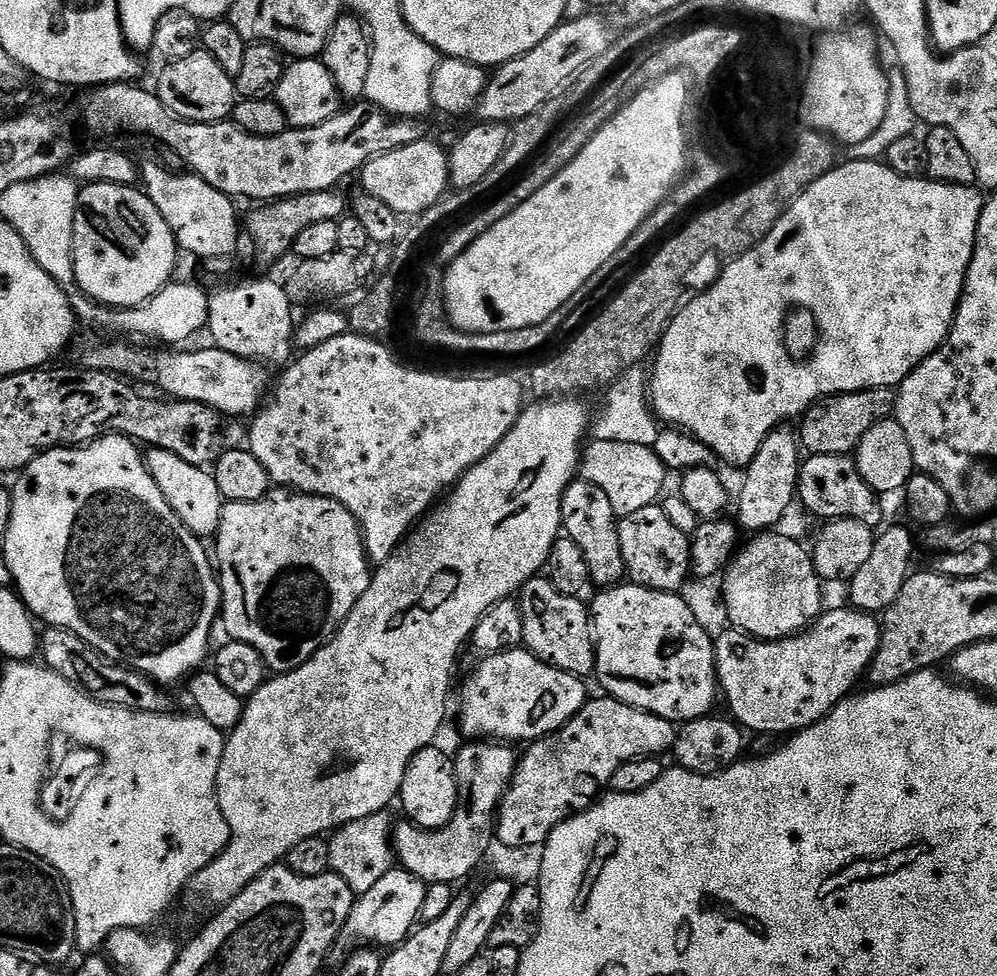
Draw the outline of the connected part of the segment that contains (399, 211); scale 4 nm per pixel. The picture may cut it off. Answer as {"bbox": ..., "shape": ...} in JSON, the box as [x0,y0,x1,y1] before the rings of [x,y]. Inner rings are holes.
{"bbox":[358,138,448,218],"shape":[[[421,138],[410,146],[390,150],[373,160],[367,160],[358,173],[358,181],[367,195],[386,202],[397,217],[415,218],[421,216],[430,206],[443,200],[448,183],[448,152],[436,145],[435,139]]]}

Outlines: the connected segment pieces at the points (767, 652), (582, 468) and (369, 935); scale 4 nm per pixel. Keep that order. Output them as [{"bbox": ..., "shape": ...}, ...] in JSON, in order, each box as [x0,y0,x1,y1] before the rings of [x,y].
[{"bbox":[714,606,881,734],"shape":[[[845,606],[845,608],[836,608],[833,612],[828,612],[828,610],[821,611],[820,615],[803,632],[797,632],[794,636],[787,636],[785,640],[757,640],[755,636],[748,636],[739,630],[727,630],[728,632],[722,633],[720,637],[717,635],[714,640],[716,646],[716,678],[723,699],[724,696],[728,699],[728,708],[732,711],[729,712],[731,719],[735,720],[741,729],[747,730],[749,733],[752,731],[795,734],[802,731],[803,728],[809,728],[811,724],[816,724],[855,689],[852,687],[859,680],[863,681],[865,679],[868,667],[872,665],[872,659],[880,645],[881,627],[881,621],[875,615],[859,611],[851,606]]]},{"bbox":[578,440,668,519],"shape":[[[592,440],[583,449],[578,472],[581,479],[605,491],[619,519],[656,504],[663,495],[662,490],[668,478],[667,468],[652,448],[605,440]]]},{"bbox":[334,866,426,954],"shape":[[[393,866],[383,871],[381,878],[367,892],[355,897],[350,918],[346,918],[344,929],[334,945],[335,951],[351,954],[357,948],[375,946],[380,950],[391,950],[412,935],[420,920],[422,902],[426,898],[426,885],[405,868]]]}]

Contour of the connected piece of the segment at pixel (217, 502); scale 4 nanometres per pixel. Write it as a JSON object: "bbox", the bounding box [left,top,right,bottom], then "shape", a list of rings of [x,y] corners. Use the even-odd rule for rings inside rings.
{"bbox":[146,448,226,537],"shape":[[[148,448],[146,463],[154,482],[158,482],[158,490],[162,490],[162,498],[166,498],[166,502],[170,502],[170,510],[174,510],[174,514],[178,514],[181,522],[195,536],[215,537],[220,528],[222,510],[226,503],[223,494],[218,490],[215,475],[201,465],[186,462],[174,454],[170,454],[170,450],[161,448]]]}

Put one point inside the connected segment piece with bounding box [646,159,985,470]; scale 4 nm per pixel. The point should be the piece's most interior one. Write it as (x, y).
(858, 282)

